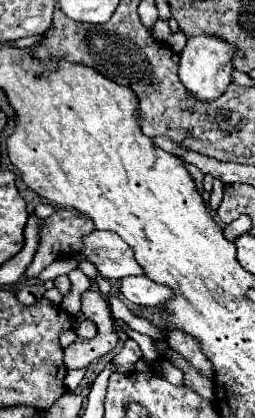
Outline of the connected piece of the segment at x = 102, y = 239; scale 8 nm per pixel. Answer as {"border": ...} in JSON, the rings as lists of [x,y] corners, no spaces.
{"border":[[[93,230],[91,234],[83,236],[81,256],[85,256],[97,268],[97,272],[109,280],[143,274],[127,242],[109,230]]]}

